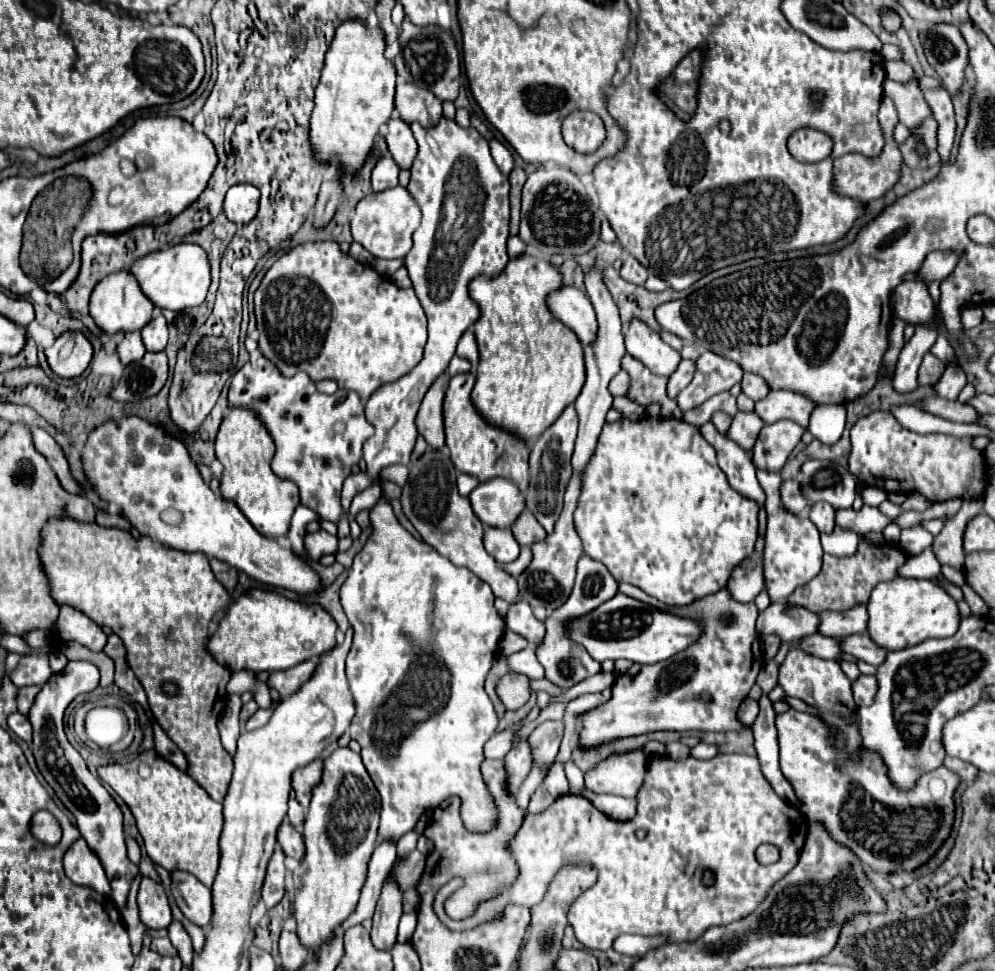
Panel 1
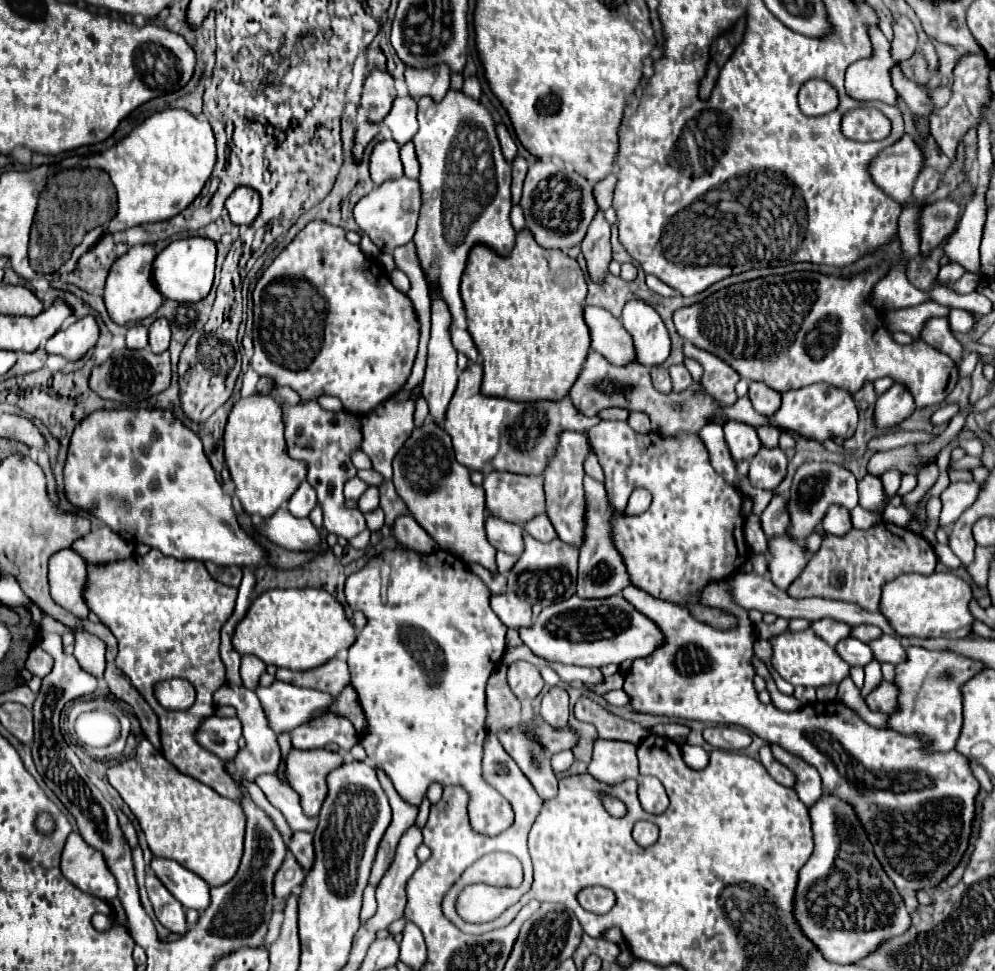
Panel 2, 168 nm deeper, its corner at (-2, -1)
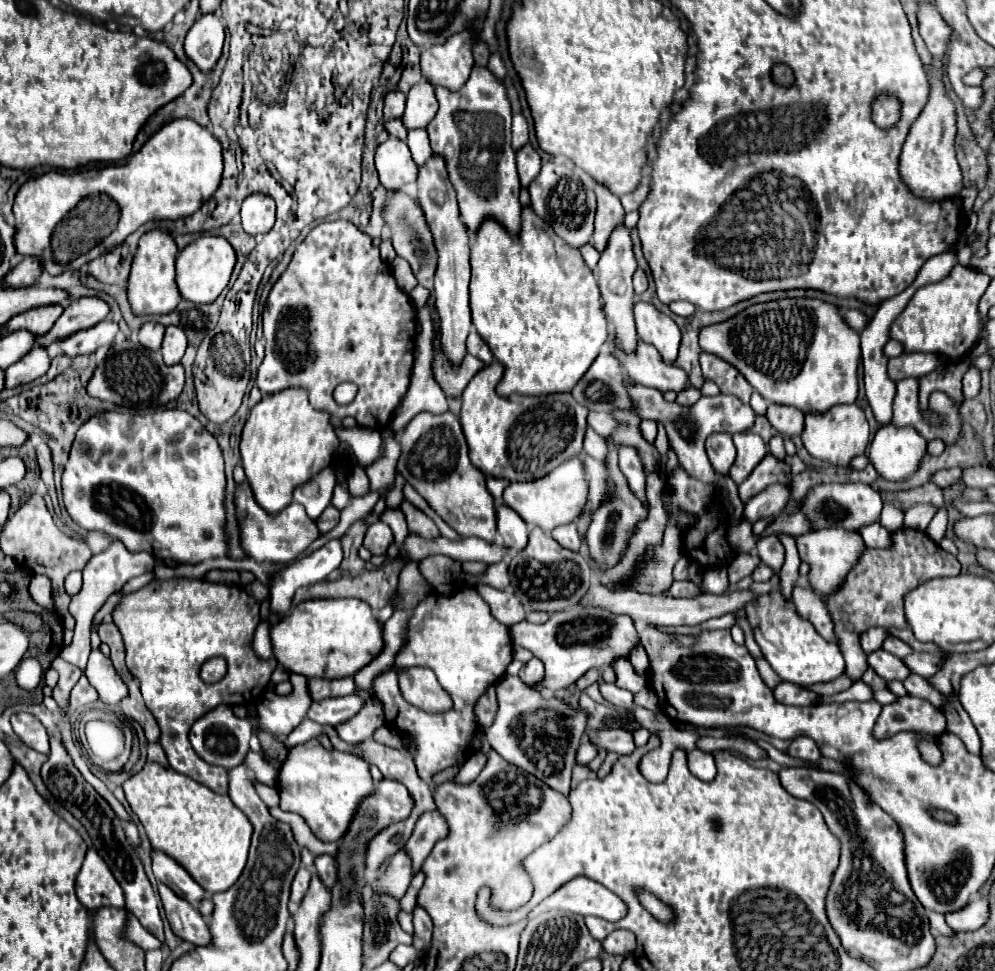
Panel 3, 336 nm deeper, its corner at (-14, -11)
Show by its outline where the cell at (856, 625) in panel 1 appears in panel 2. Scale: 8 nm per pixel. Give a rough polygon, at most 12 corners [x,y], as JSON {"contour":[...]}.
{"contour":[[854,626],[852,636],[860,642],[878,638],[882,630],[878,626]]}

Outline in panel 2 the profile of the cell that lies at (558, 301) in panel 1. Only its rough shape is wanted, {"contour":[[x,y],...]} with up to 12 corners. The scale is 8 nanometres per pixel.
{"contour":[[584,306],[592,348],[612,364],[634,360],[630,334],[600,306]]}

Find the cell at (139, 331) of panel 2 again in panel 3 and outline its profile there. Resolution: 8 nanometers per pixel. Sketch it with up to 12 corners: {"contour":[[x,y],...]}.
{"contour":[[146,322],[138,332],[140,344],[158,350],[164,326]]}

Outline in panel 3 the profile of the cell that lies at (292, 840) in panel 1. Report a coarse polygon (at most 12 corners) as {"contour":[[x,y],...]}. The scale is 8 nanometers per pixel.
{"contour":[[316,858],[316,872],[328,888],[336,882],[336,860]]}

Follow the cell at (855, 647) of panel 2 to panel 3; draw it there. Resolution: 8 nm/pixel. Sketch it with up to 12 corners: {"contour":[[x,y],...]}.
{"contour":[[884,650],[870,654],[886,682],[904,682],[912,674],[900,658]]}

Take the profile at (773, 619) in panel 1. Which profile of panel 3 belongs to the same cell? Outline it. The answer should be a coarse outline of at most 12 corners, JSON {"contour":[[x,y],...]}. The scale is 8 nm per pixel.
{"contour":[[870,628],[860,638],[864,652],[880,650],[890,636],[886,628]]}

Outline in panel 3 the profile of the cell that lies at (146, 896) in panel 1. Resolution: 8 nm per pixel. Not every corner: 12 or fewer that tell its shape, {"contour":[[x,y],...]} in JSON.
{"contour":[[158,884],[176,936],[194,946],[212,942],[196,906]]}

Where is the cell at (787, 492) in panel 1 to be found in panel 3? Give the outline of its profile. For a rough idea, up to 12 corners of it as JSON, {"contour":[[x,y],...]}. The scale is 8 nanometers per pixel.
{"contour":[[776,536],[756,542],[762,564],[778,572],[784,564],[784,546]]}

